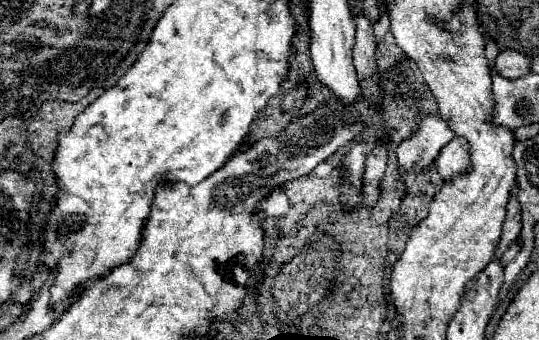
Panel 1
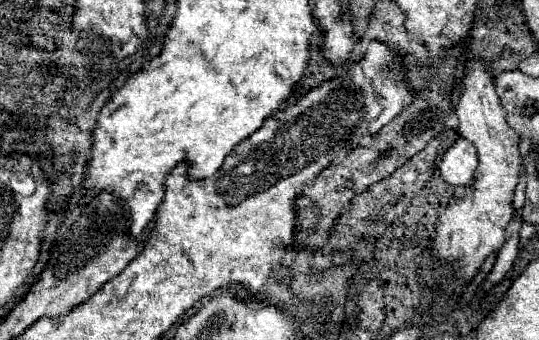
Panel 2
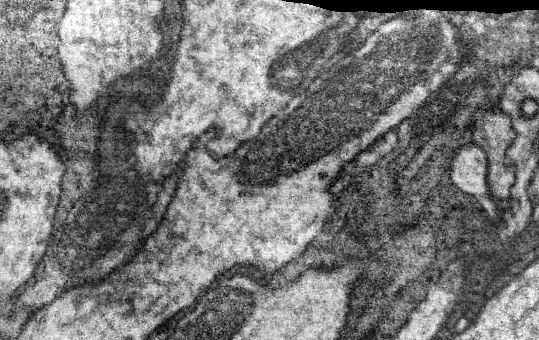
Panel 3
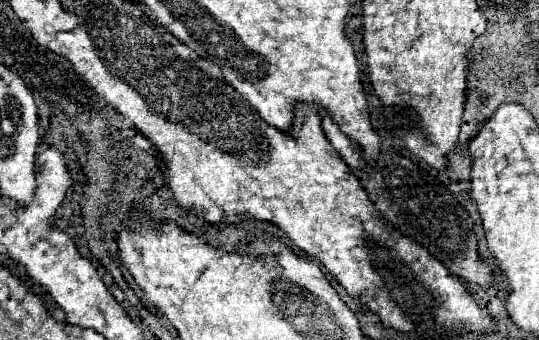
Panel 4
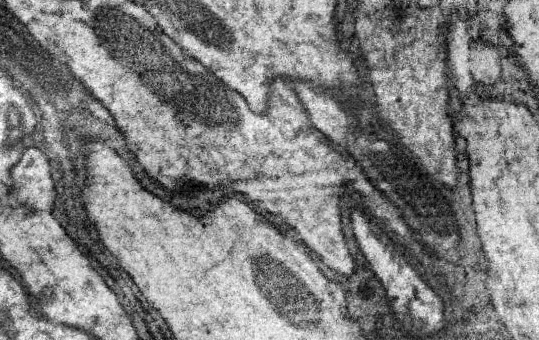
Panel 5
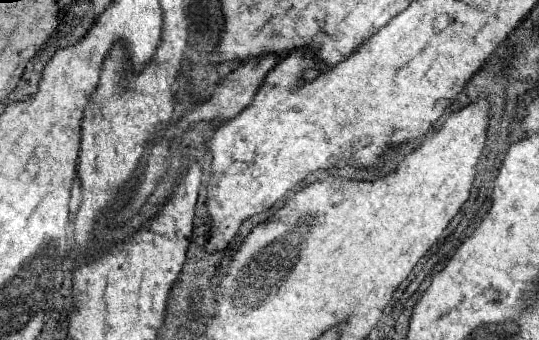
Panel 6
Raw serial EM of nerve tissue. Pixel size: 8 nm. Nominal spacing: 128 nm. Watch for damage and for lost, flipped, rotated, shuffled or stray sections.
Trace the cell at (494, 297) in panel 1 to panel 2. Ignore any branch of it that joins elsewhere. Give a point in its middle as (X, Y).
(505, 262)

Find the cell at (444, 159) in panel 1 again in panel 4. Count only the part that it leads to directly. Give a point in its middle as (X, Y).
(48, 256)

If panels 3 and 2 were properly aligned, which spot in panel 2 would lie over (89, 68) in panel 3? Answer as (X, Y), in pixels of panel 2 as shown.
(89, 68)

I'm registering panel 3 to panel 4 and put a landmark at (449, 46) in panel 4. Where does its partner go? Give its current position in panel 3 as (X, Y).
(89, 46)

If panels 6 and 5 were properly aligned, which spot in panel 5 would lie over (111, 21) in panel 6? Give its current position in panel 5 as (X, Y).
(427, 21)

